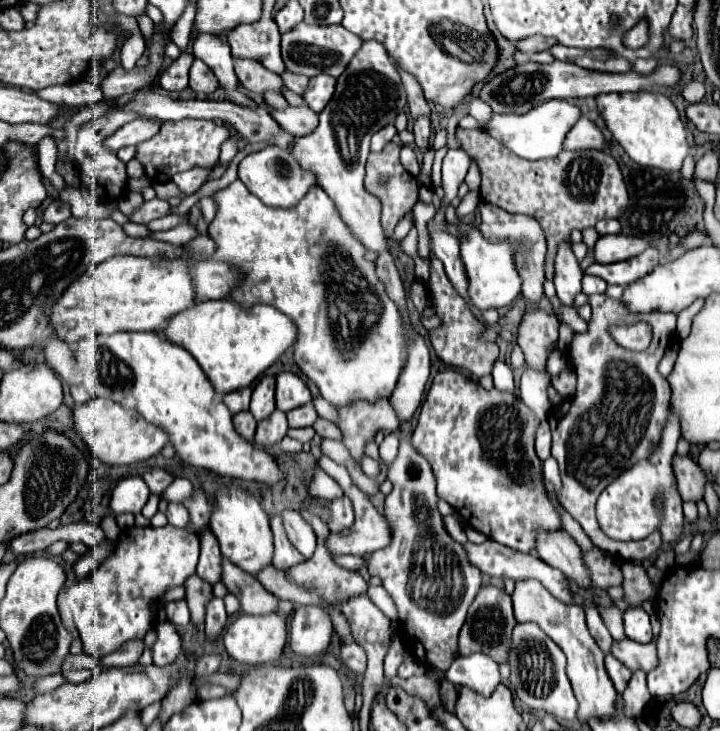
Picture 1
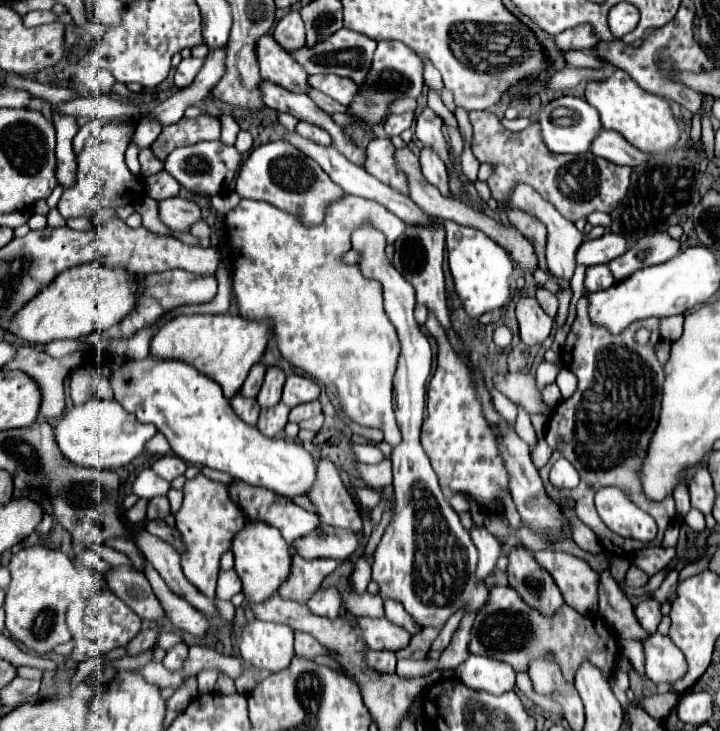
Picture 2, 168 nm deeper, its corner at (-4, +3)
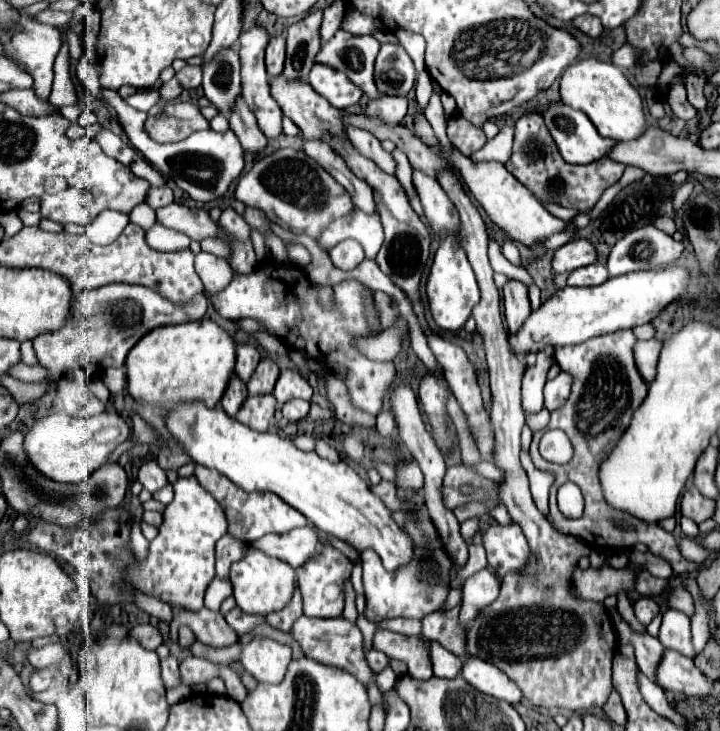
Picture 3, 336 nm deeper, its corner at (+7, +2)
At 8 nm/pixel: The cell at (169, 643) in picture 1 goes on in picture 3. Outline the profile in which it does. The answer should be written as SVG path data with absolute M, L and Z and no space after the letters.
M168 655L160 661L162 665L162 681L164 687L176 687L180 685L180 673L178 673L178 659L174 655Z

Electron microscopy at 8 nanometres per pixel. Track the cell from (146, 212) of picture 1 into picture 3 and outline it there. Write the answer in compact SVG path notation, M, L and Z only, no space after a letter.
M170 203L166 207L156 209L156 217L164 227L180 231L196 241L202 241L204 237L218 237L218 225L204 209L186 207L182 203Z

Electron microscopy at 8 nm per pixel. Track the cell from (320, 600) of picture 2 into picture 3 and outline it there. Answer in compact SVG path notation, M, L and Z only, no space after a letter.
M322 545L318 557L312 557L304 569L296 569L298 587L304 599L304 615L308 617L338 617L344 609L344 579L350 577L350 559L334 549L332 545Z

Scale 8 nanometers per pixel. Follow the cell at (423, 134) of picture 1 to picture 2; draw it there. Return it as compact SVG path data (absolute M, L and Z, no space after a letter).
M423 148L421 150L421 170L423 170L423 176L439 188L439 192L443 192L443 196L451 196L449 192L449 176L447 176L447 168L445 164L441 162L441 158L431 150L431 148Z

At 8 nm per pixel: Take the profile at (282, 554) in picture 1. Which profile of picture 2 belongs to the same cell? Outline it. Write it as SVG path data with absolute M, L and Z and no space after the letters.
M293 554L293 570L289 580L281 586L279 596L307 604L307 600L319 590L325 576L335 568L335 560L303 560L301 556Z

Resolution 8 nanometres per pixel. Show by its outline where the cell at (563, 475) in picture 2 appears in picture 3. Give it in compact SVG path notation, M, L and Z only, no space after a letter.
M524 449L520 452L520 462L527 473L528 479L530 479L530 491L532 491L536 507L542 513L548 513L548 493L550 493L550 487L554 485L554 473L552 471L540 471L540 469L536 469L532 465L528 451L524 451Z

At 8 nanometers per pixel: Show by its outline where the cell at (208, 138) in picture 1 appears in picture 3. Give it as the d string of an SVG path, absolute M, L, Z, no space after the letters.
M170 103L158 117L148 117L144 129L156 143L174 143L186 139L190 133L210 129L200 109L192 103Z

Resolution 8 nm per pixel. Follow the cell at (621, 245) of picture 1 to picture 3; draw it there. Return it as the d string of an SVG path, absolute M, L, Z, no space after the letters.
M576 237L576 239L572 239L570 243L566 243L566 245L562 245L560 249L554 251L552 269L554 269L556 273L570 273L570 271L574 271L574 269L592 265L592 263L596 263L596 261L598 261L596 247L594 247L588 239Z

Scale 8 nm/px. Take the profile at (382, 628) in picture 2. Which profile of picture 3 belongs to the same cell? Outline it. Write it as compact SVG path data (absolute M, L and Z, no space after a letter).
M378 629L372 639L372 649L378 649L388 657L404 661L408 665L408 675L414 679L432 677L432 665L428 653L418 637L406 637L406 635Z

